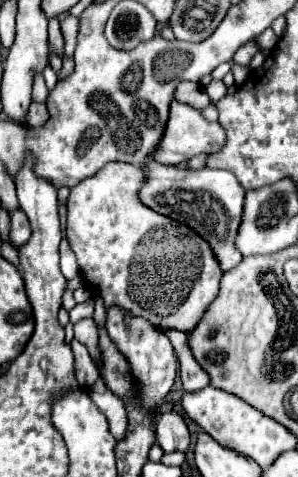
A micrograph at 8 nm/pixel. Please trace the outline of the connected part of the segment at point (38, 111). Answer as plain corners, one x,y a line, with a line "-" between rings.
32,102
28,112
26,112
26,122
30,126
42,126
44,122
48,120
48,110
46,110
46,104
36,104

